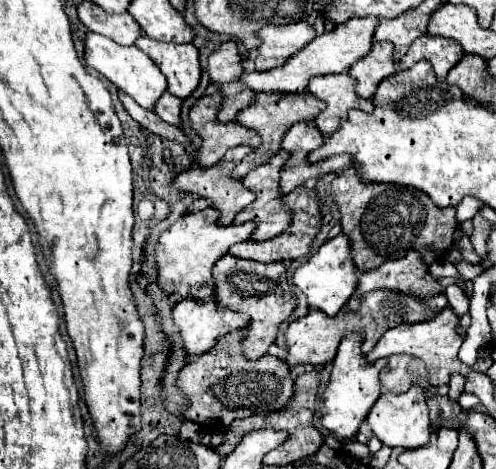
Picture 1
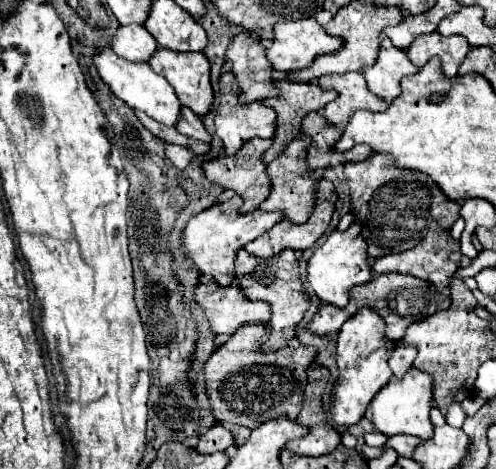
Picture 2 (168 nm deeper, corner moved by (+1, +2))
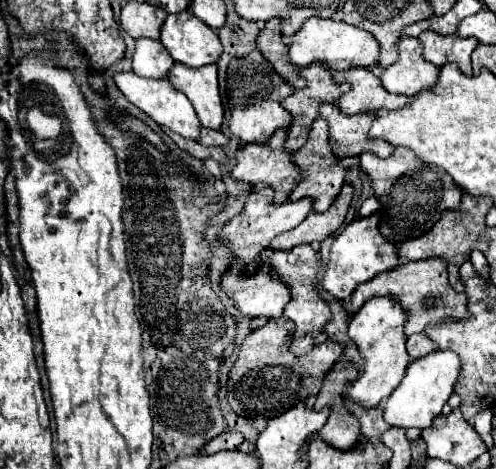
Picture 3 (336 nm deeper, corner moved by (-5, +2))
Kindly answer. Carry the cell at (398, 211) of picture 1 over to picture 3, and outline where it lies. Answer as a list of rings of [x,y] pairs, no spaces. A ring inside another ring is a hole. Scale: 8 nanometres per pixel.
[[[397,148],[389,158],[379,158],[371,152],[361,154],[361,168],[369,176],[375,196],[381,202],[381,234],[399,246],[409,238],[417,238],[427,232],[447,208],[459,208],[461,188],[435,164],[421,162],[409,148]]]

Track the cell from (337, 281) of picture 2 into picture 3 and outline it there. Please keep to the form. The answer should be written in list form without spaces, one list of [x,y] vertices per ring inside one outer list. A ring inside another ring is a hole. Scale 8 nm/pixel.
[[[371,214],[367,218],[355,218],[345,230],[335,238],[331,246],[331,260],[323,276],[323,288],[339,300],[347,300],[355,288],[363,282],[369,282],[373,276],[387,272],[399,266],[399,254],[395,244],[383,238],[379,232],[379,214]]]

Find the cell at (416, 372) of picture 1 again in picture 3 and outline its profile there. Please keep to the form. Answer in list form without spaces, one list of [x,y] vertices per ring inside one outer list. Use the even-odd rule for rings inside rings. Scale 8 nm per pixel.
[[[415,334],[415,336],[407,338],[407,352],[413,360],[423,358],[429,352],[435,352],[435,350],[439,350],[439,346],[433,340],[429,340],[425,334]]]

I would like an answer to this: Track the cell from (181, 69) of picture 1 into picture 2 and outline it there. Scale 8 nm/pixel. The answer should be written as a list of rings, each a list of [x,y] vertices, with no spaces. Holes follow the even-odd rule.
[[[157,48],[157,52],[153,52],[153,56],[149,58],[149,66],[165,76],[169,80],[169,84],[175,88],[177,98],[183,106],[189,106],[193,112],[197,112],[199,116],[207,114],[213,102],[213,90],[211,90],[211,82],[209,82],[209,60],[205,58],[203,52],[173,52],[169,48]]]

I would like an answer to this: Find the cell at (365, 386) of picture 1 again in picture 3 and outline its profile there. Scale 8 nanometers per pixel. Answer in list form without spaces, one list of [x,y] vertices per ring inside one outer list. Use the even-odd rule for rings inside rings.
[[[389,296],[371,298],[363,308],[351,316],[349,320],[349,338],[357,344],[361,356],[365,358],[365,372],[353,382],[349,388],[349,398],[353,402],[359,402],[365,408],[379,406],[383,398],[389,398],[391,392],[399,386],[399,382],[405,376],[407,364],[411,358],[405,350],[405,336],[403,336],[403,324],[407,322],[407,312],[399,306],[397,300],[391,300]]]

